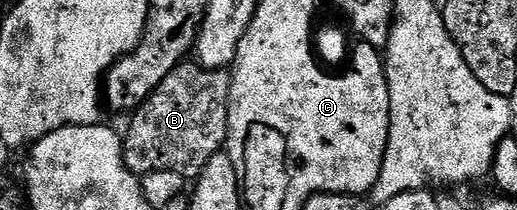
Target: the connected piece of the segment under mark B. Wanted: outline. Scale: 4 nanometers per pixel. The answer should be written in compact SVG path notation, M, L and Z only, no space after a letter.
M196 61L181 62L131 116L132 124L128 127L128 135L126 131L124 148L124 164L128 166L128 170L137 173L173 171L185 177L199 176L204 166L228 142L228 102L231 88L232 77L227 70L206 68Z

